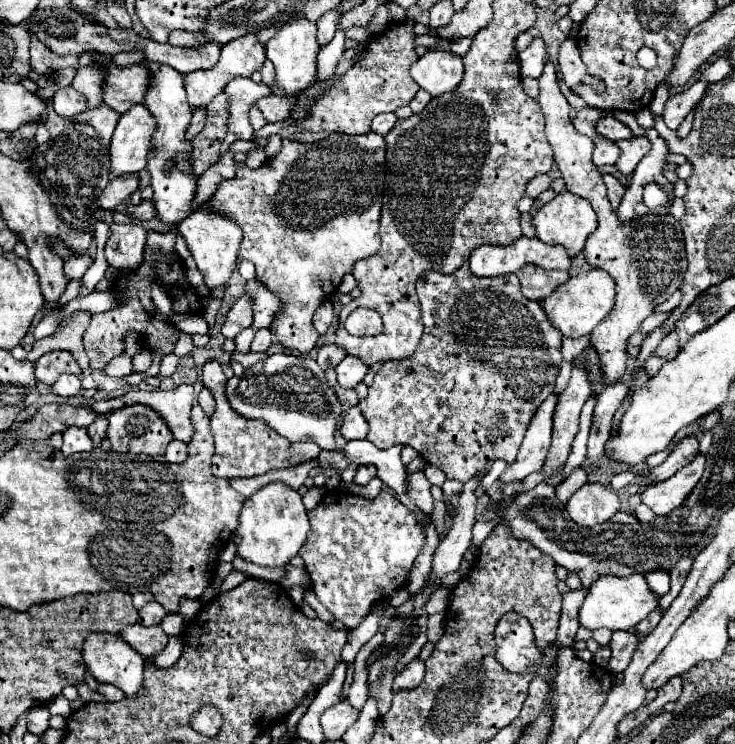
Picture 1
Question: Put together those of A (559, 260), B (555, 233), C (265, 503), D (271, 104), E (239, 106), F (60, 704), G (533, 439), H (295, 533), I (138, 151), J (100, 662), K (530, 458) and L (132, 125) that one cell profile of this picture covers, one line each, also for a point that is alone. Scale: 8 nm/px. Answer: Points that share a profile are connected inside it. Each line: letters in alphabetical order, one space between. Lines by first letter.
A
B
C H
D
E
F
G K
I L
J

